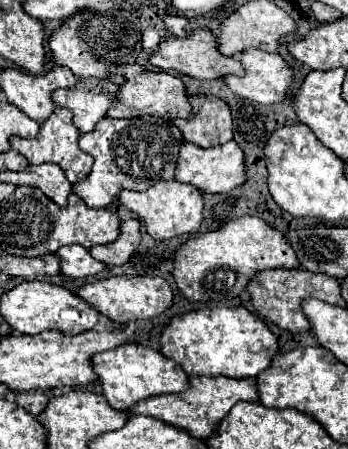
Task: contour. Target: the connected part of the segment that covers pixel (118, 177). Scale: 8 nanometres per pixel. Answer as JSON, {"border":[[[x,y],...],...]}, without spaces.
{"border":[[[141,116],[131,120],[109,120],[97,122],[95,130],[79,136],[79,148],[95,158],[91,174],[73,184],[73,194],[77,194],[91,208],[109,206],[121,190],[143,192],[149,186],[173,178],[173,162],[177,160],[177,150],[183,138],[177,126],[165,118]]]}

